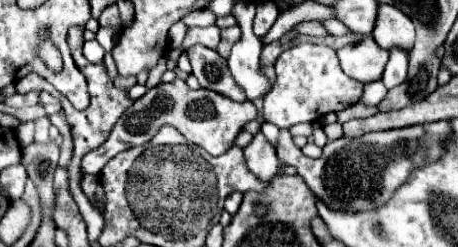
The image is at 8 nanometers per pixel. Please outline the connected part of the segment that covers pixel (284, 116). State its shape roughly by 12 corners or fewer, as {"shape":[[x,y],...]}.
{"shape":[[283,51],[263,119],[279,129],[359,101],[337,53]]}

